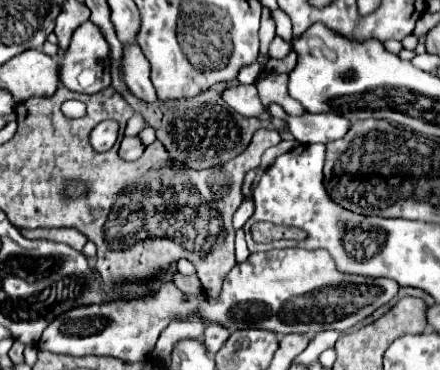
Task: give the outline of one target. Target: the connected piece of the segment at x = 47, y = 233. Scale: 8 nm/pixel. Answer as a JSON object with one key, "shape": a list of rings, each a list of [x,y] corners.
{"shape":[[[37,228],[37,230],[21,230],[21,234],[29,240],[51,240],[51,242],[63,242],[75,250],[81,250],[87,242],[81,232],[75,232],[73,228]]]}

